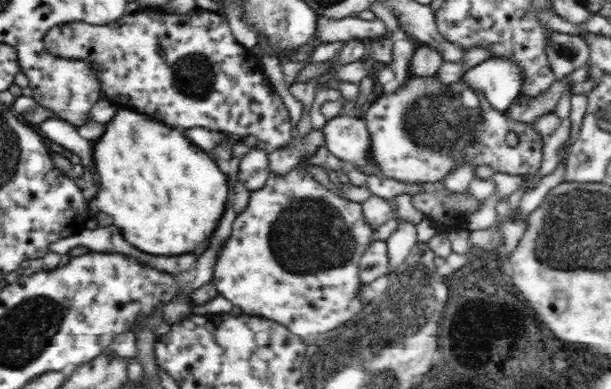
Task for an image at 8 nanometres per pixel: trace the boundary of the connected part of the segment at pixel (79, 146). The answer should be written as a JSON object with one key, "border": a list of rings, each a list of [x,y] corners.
{"border":[[[51,118],[45,120],[37,130],[42,136],[80,157],[85,182],[95,180],[96,173],[92,172],[92,143],[80,136],[76,126],[62,119]]]}

